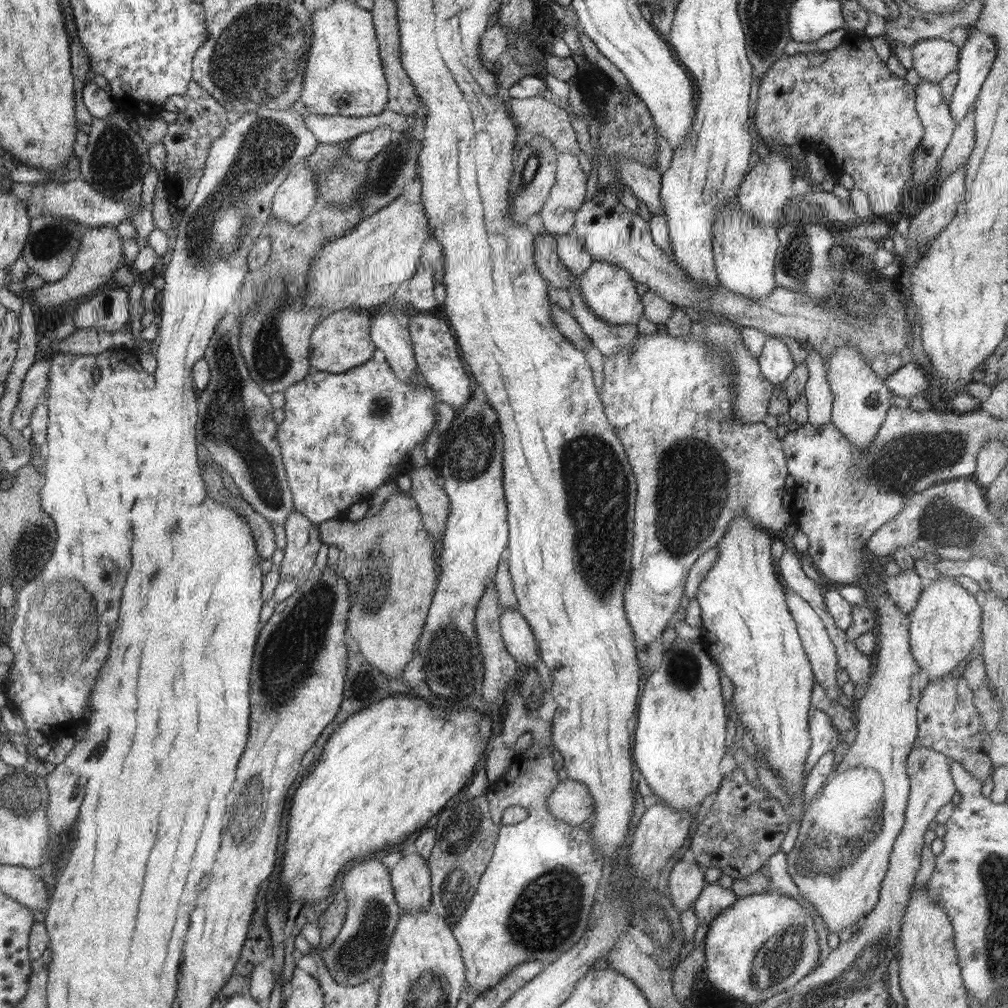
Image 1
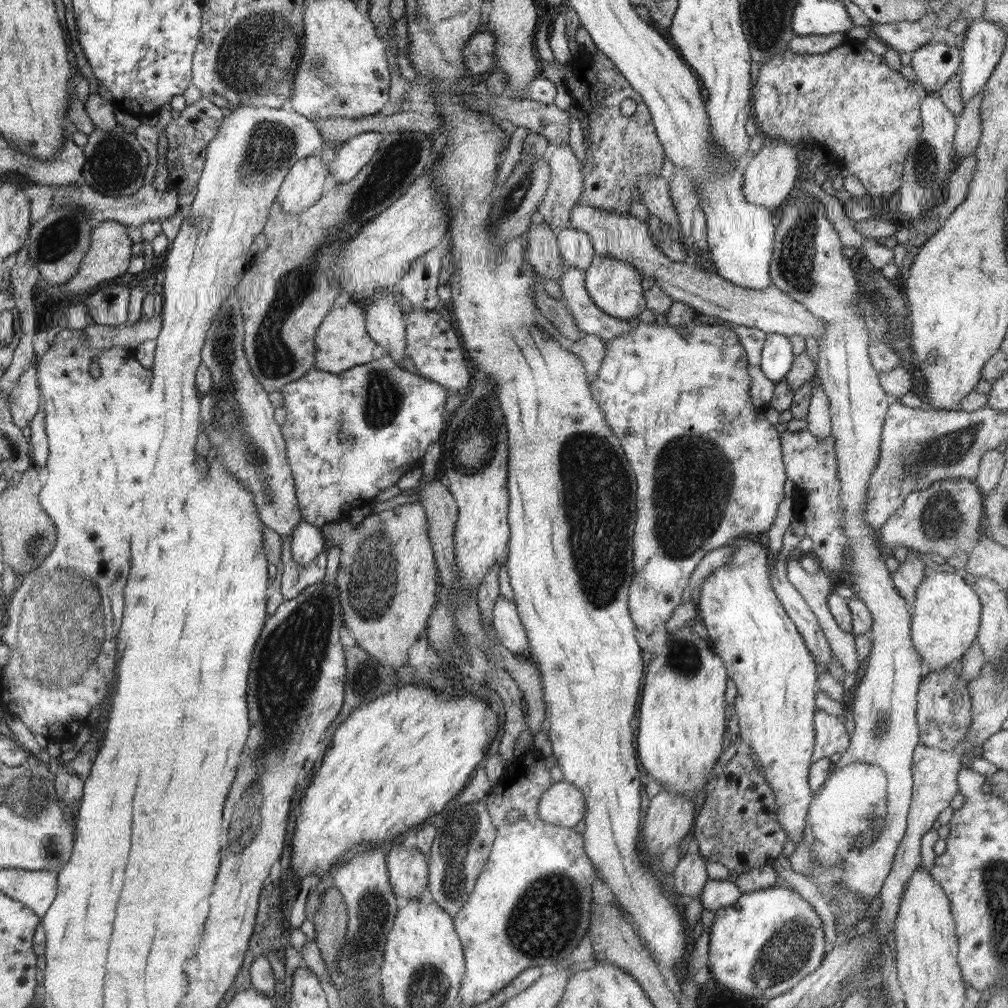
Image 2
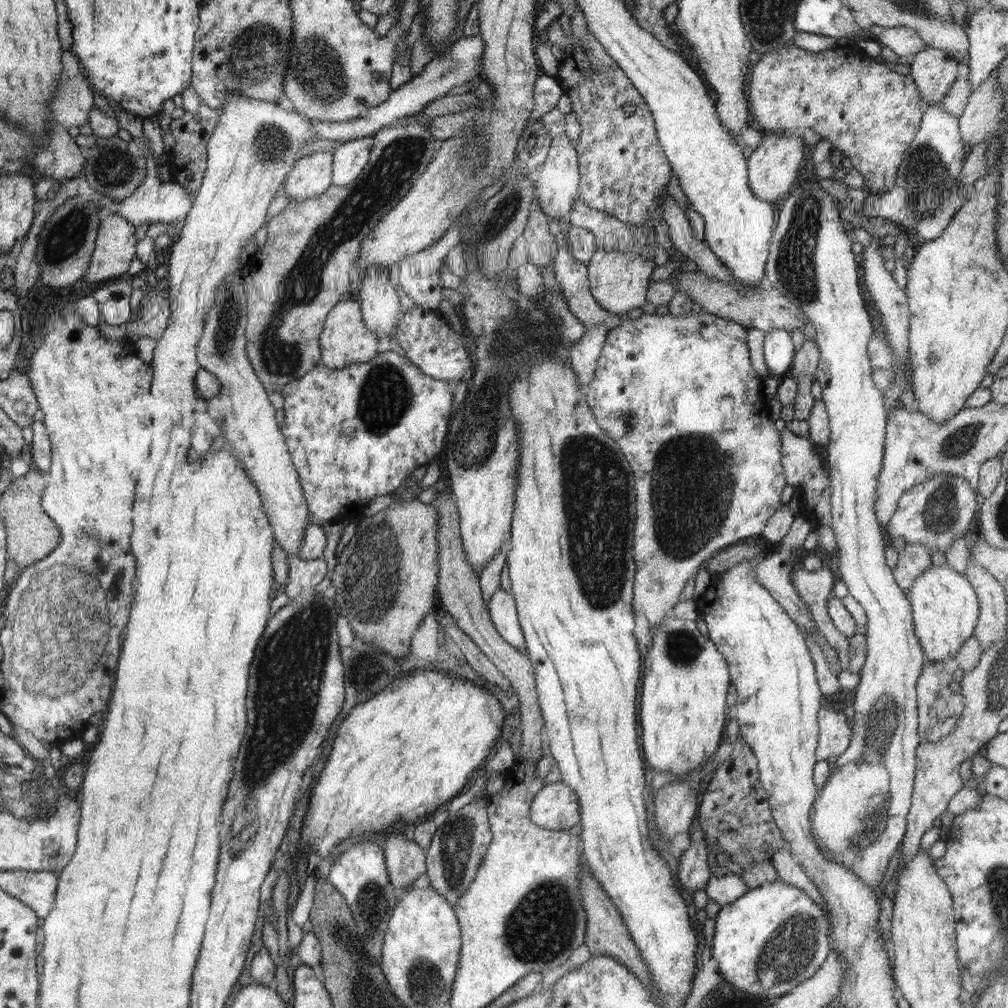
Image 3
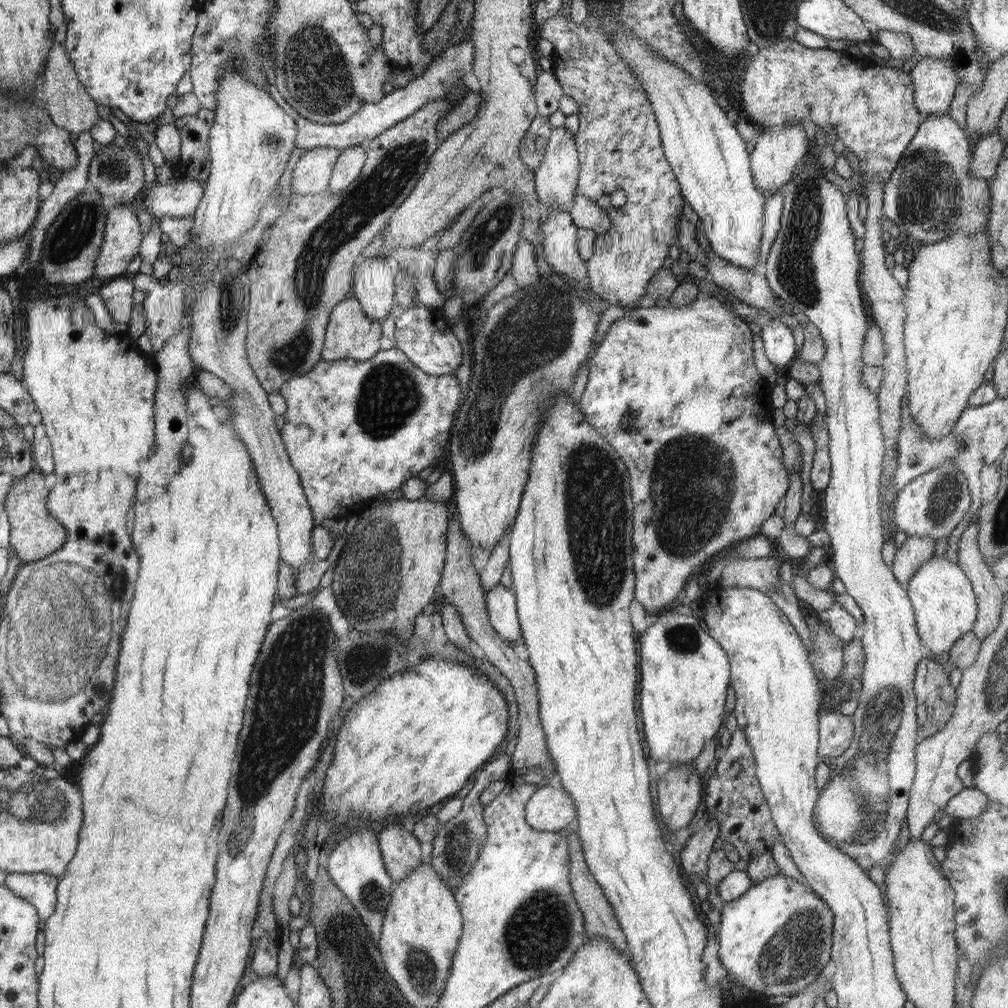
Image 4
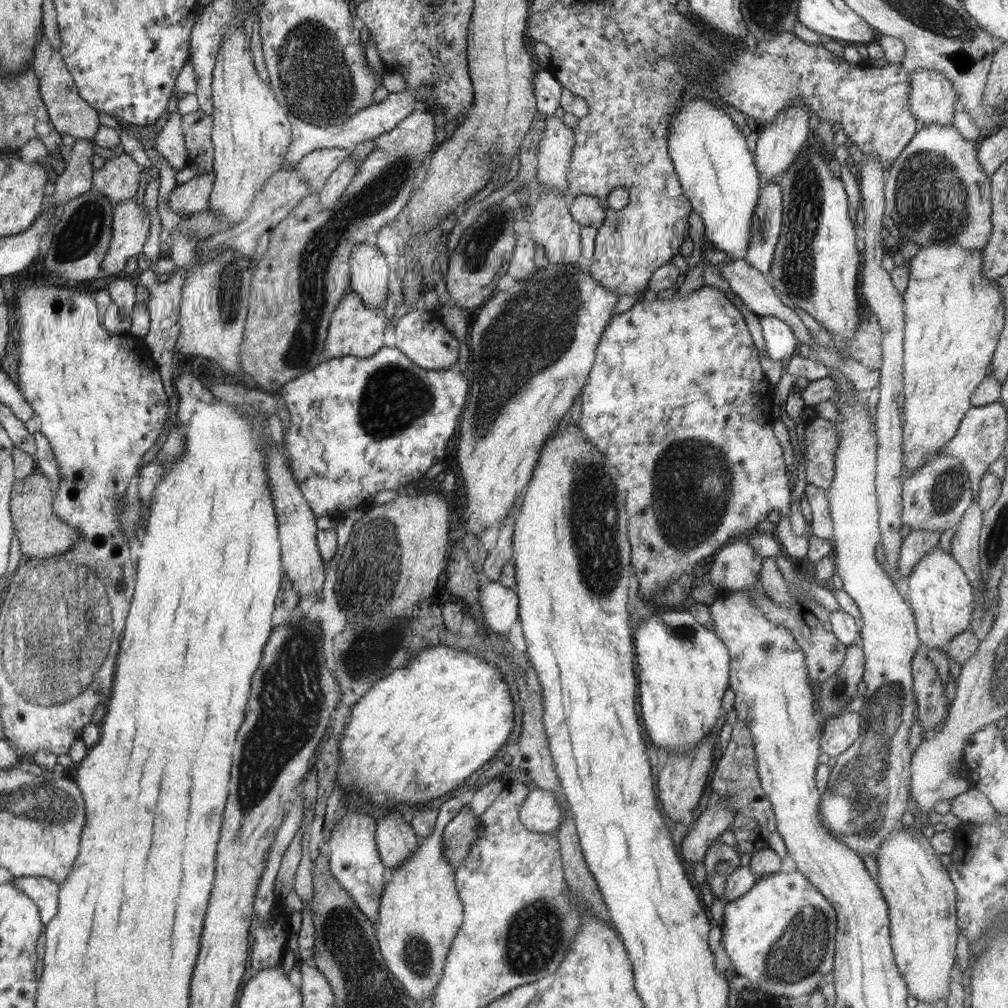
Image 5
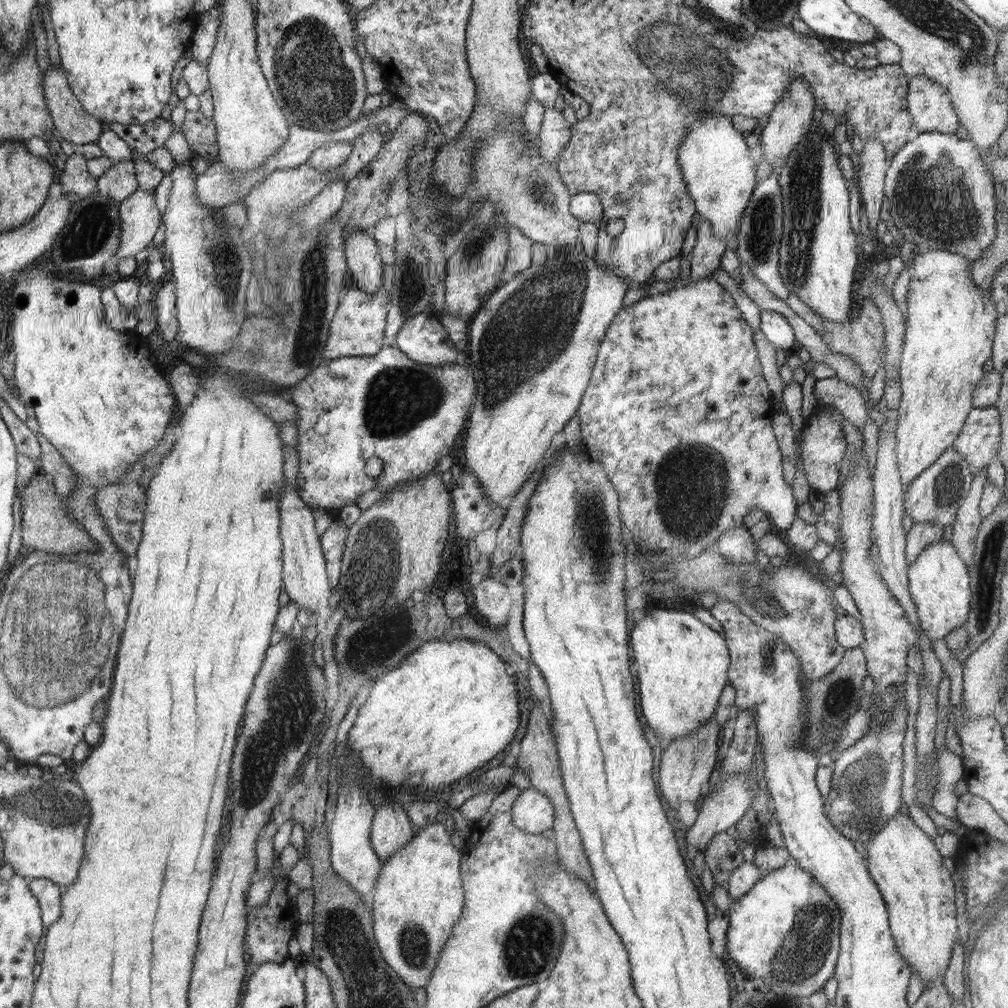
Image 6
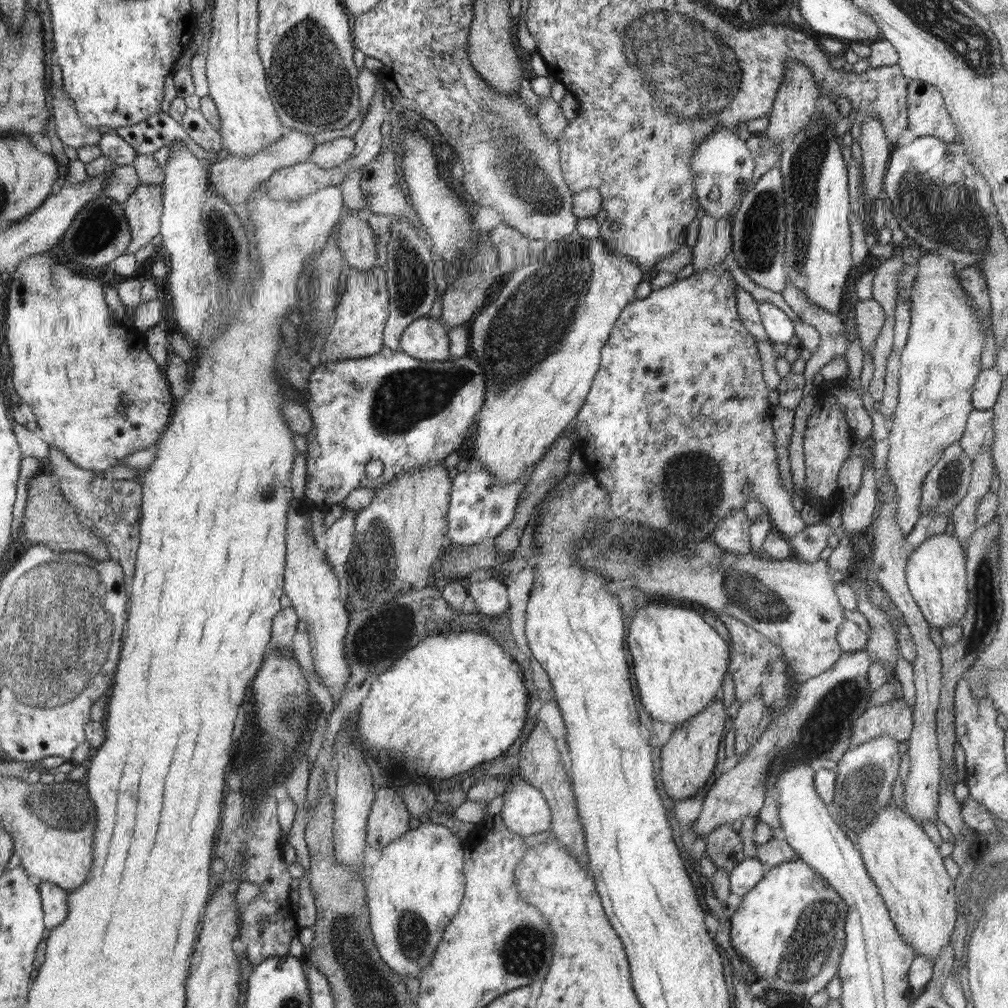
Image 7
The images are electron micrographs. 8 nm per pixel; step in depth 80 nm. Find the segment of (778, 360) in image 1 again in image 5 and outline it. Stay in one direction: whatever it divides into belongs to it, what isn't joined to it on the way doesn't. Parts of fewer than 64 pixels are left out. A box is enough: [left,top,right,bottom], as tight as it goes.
[760,315,799,361]

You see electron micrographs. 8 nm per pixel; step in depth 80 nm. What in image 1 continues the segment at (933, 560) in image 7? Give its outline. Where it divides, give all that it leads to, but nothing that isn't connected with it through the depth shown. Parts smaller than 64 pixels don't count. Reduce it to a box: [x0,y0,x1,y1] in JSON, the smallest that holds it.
[910,575,982,682]

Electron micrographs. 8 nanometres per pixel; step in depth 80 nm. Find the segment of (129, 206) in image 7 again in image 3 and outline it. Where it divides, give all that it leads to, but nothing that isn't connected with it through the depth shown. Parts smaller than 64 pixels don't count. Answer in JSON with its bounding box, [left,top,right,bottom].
[82,214,136,282]

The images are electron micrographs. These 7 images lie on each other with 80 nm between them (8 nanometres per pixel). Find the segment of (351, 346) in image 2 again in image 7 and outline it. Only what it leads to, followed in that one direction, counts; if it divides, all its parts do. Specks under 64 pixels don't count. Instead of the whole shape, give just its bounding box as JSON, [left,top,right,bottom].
[323,268,388,361]

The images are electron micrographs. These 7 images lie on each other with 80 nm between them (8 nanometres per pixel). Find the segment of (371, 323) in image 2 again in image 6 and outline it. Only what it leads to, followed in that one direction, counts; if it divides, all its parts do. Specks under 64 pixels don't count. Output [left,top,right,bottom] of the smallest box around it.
[345,228,384,295]

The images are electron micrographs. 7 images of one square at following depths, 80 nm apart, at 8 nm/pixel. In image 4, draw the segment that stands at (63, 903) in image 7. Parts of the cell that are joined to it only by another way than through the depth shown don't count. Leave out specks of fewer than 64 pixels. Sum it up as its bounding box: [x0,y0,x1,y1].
[4,873,58,922]

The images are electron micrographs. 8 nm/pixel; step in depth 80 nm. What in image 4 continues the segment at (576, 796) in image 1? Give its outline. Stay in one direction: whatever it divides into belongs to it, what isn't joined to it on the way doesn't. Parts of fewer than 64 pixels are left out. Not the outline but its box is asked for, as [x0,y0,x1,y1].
[525,784,577,833]

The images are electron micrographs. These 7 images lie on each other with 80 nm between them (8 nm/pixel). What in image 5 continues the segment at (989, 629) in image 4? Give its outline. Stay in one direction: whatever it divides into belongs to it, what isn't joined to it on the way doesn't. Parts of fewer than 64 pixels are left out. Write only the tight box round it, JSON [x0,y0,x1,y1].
[950,499,983,587]

